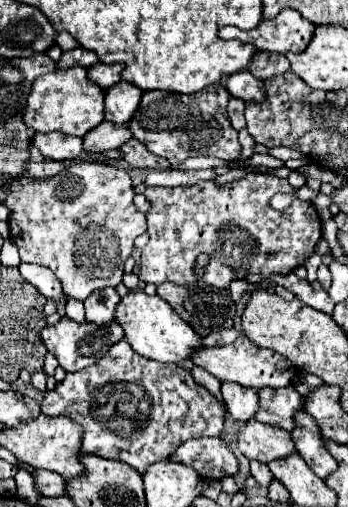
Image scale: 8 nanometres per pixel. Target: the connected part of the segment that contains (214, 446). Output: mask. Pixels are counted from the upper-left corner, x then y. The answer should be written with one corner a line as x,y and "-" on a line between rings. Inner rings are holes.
203,437
191,439
171,455
173,463
183,463
193,467
201,479
223,479
233,477
239,471
237,457
229,451
223,439
219,437

